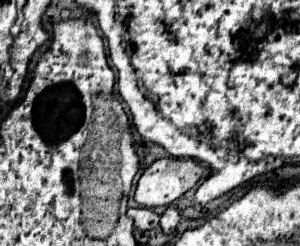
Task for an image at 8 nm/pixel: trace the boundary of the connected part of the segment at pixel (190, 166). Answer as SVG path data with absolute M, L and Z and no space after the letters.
M164 158L148 166L136 186L134 200L140 206L168 206L190 190L202 176L202 166L194 160Z

